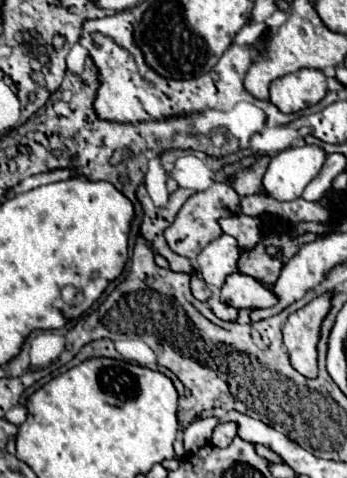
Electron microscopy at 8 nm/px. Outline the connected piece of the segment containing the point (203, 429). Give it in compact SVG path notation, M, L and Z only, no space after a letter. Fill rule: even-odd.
M201 418L201 420L195 420L193 424L189 424L183 430L183 440L185 440L187 454L197 452L199 448L203 448L205 440L211 438L211 432L213 432L215 424L219 424L219 422L221 420L215 420L215 418Z

